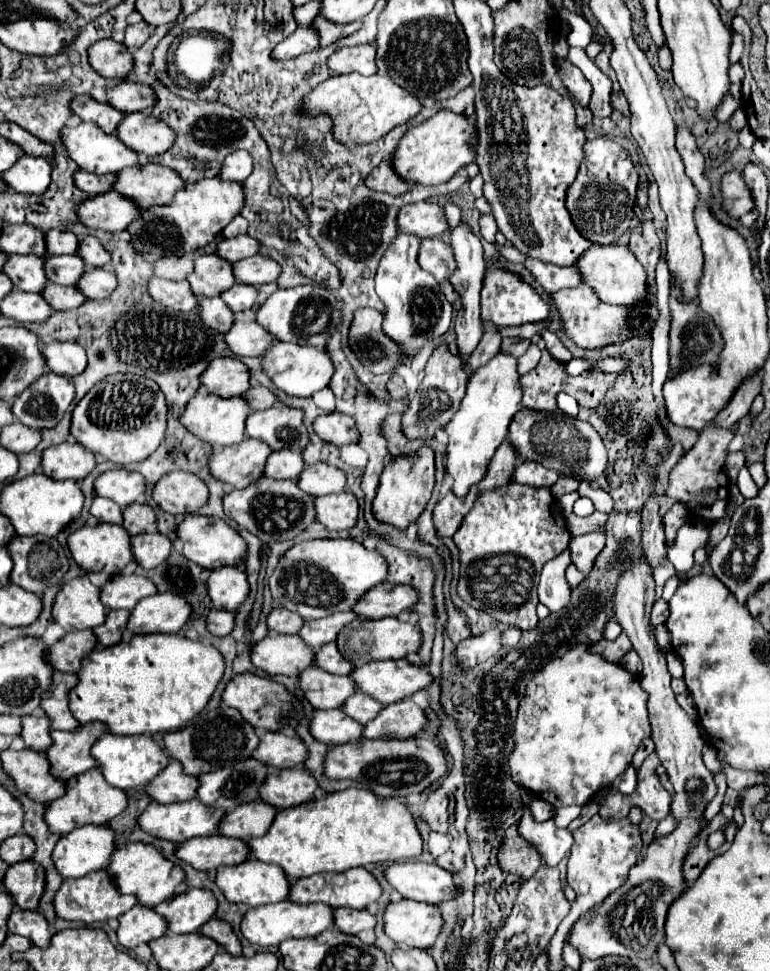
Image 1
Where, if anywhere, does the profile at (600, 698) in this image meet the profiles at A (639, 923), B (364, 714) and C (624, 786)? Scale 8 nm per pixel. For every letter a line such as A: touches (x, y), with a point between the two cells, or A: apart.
A: touches (646, 704)
B: apart
C: touches (618, 776)

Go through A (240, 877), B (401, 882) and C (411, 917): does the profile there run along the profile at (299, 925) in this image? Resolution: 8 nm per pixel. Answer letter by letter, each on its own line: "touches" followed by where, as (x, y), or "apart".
A: touches (267, 904)
B: apart
C: apart

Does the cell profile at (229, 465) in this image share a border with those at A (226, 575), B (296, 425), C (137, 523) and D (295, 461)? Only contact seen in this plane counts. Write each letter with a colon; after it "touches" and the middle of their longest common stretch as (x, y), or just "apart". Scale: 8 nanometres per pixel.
A: apart
B: touches (261, 441)
C: apart
D: touches (265, 463)

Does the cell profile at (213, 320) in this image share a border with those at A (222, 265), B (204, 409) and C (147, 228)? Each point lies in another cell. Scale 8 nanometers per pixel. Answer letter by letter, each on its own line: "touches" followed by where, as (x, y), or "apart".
A: touches (209, 297)
B: apart
C: apart

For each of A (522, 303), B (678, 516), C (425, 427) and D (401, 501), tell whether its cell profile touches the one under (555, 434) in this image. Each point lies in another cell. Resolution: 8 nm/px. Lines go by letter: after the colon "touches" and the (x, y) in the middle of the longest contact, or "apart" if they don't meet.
A: apart
B: apart
C: apart
D: apart

